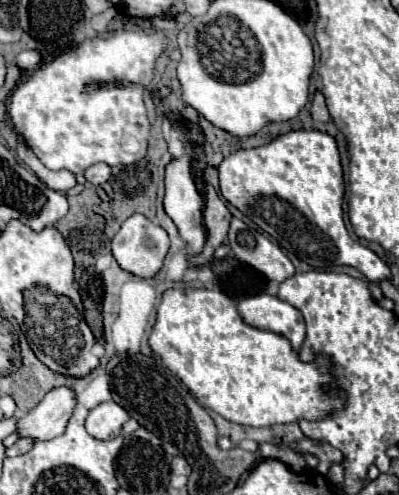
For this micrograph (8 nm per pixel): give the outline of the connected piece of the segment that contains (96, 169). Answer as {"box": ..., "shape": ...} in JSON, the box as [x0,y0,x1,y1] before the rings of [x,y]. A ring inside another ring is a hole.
{"box":[85,164,111,186],"shape":[[[93,164],[91,168],[85,170],[87,182],[91,182],[91,184],[95,184],[95,186],[105,184],[105,182],[109,180],[109,176],[111,176],[111,168],[105,166],[105,164]]]}

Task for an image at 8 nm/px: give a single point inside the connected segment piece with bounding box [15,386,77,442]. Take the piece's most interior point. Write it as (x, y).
(48, 419)

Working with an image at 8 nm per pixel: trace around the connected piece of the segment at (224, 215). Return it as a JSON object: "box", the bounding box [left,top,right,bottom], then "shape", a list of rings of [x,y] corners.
{"box":[189,186,231,266],"shape":[[[209,186],[209,190],[207,190],[203,220],[205,220],[205,226],[207,226],[207,244],[205,244],[205,250],[199,256],[189,256],[191,264],[195,264],[195,266],[211,262],[215,248],[225,240],[225,234],[229,230],[231,212],[227,210],[225,202],[221,202],[221,198],[213,190],[213,186]]]}

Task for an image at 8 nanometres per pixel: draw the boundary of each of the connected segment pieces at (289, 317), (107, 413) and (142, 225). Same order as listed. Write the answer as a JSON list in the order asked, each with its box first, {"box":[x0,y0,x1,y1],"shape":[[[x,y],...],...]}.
[{"box":[239,294,305,352],"shape":[[[257,294],[243,298],[239,302],[239,314],[253,328],[285,336],[295,352],[301,348],[305,338],[305,320],[297,308],[277,296]]]},{"box":[85,402,129,440],"shape":[[[103,402],[87,416],[85,428],[97,440],[109,440],[121,434],[121,426],[129,420],[129,414],[115,402]]]},{"box":[111,214,169,278],"shape":[[[133,214],[121,224],[119,232],[111,242],[111,248],[113,248],[113,256],[117,258],[123,270],[141,278],[153,278],[163,266],[163,258],[169,250],[169,236],[161,226],[151,222],[145,214]]]}]

